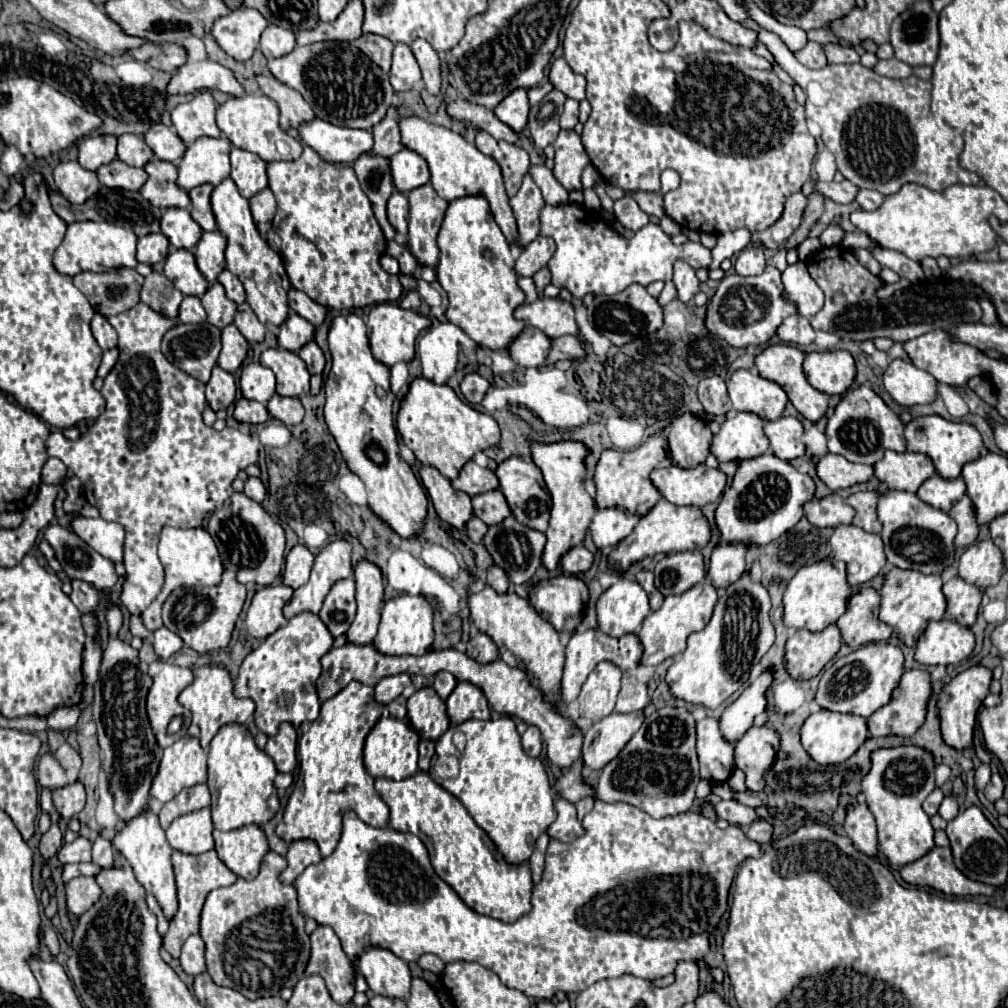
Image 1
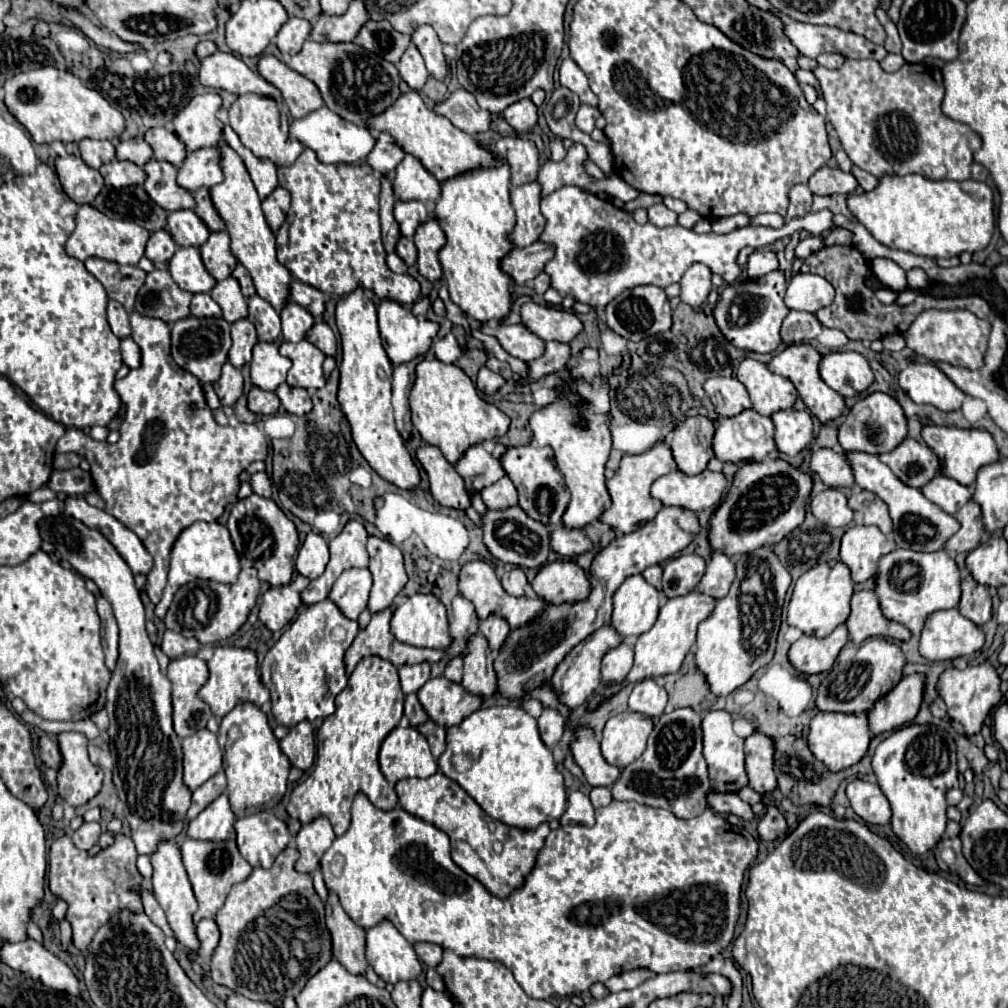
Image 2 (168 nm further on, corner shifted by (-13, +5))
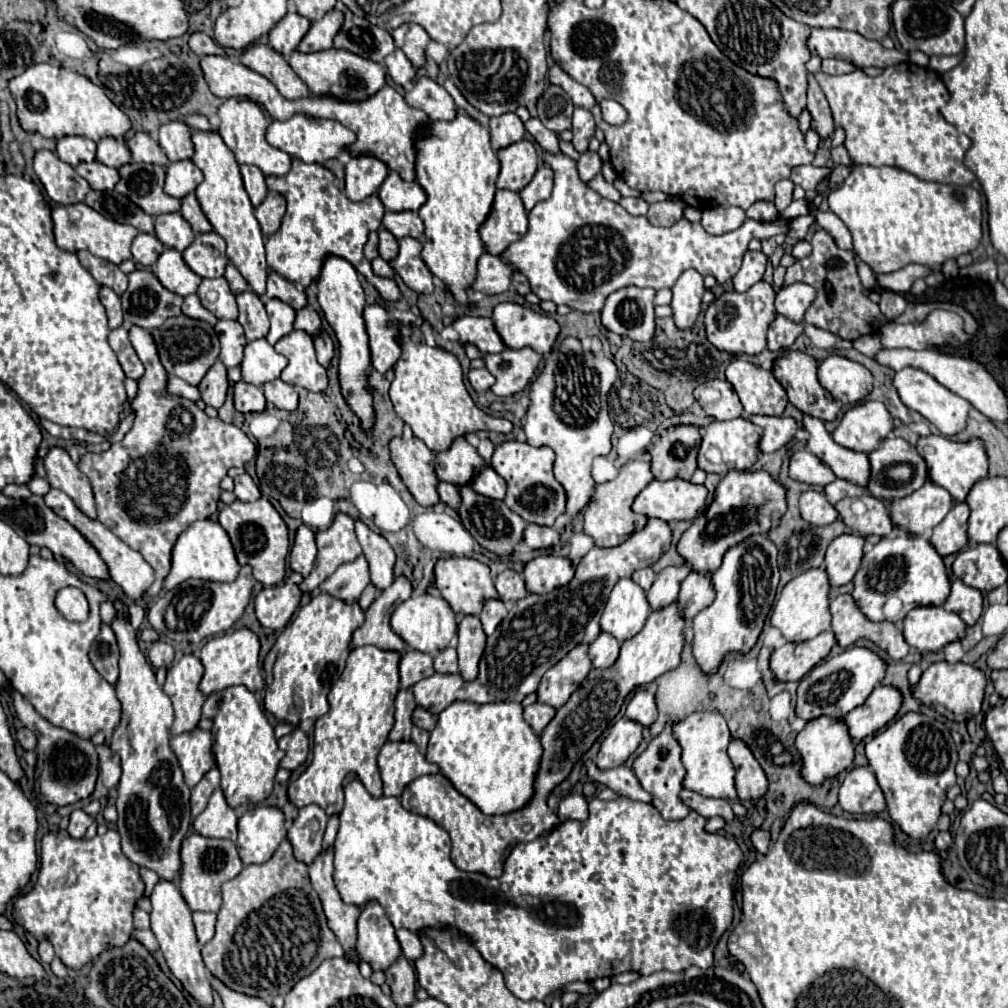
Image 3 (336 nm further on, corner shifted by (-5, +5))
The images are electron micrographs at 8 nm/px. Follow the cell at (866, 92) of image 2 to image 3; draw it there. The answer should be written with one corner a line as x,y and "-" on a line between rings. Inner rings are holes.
903,62
897,66
887,66
883,74
875,78
867,76
861,68
843,76
829,76
825,72
817,72
815,78
829,100
837,126
843,126
847,132
845,146
855,164
895,166
915,174
921,180
943,184
971,184
975,180
973,172
963,164
963,156
967,150
961,144
959,130
949,124
939,112
939,108
949,100
949,90
937,72
921,68
913,62

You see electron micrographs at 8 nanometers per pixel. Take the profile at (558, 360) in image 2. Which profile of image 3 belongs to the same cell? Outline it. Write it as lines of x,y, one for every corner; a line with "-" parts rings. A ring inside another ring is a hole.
503,350
499,354
487,354
485,366
497,380
491,386
491,392
501,398
521,392
533,380
541,358
543,356
533,354
533,350

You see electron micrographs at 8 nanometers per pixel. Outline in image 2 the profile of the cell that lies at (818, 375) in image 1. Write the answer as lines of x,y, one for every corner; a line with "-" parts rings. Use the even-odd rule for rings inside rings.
831,352
821,358
823,382
841,396
857,396
873,382
869,362
859,352

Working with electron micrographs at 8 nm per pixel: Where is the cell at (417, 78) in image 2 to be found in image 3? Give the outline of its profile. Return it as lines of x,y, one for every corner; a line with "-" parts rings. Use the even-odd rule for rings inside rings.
397,48
393,50
389,56
385,56
385,66
389,76
403,88
409,88
413,78
415,78
415,68
413,64
405,58
405,54

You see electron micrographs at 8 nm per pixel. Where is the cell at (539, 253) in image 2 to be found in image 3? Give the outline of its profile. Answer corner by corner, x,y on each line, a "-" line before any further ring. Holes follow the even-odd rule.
483,254
477,262
477,276
471,288
481,294
501,294
509,288
513,272
513,266
501,262
497,256

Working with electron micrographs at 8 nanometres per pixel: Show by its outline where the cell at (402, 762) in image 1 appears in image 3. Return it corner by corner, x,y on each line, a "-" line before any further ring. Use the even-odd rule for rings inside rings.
385,742
379,752
379,772
385,796
401,796
405,786
425,774
437,774
439,766
425,760
413,742

